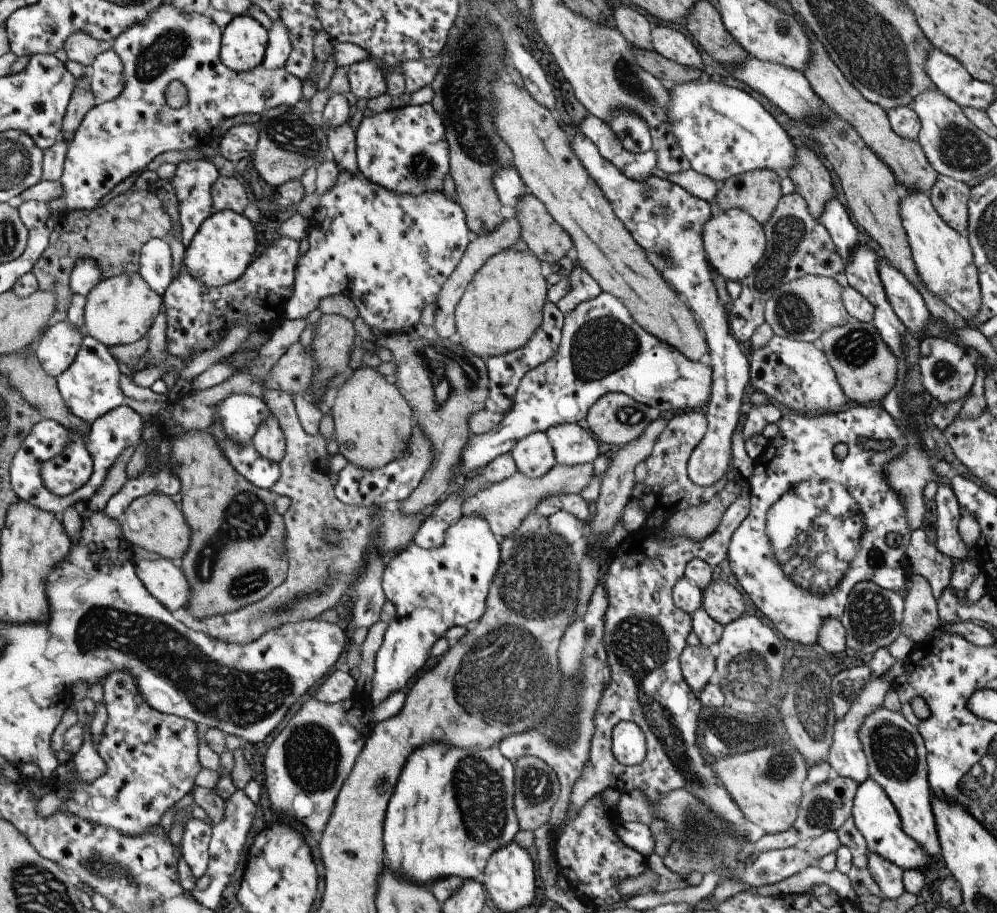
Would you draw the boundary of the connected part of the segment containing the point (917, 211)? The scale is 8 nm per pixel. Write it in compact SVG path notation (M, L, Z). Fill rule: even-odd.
M903 190L899 214L919 279L922 279L927 290L935 294L943 303L948 304L968 321L972 321L979 313L981 288L973 250L967 235L950 228L950 225L946 224L936 212L931 197L920 191L914 193Z

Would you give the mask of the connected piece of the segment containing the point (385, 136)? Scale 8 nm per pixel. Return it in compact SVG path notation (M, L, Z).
M431 103L425 105L406 105L404 107L396 107L389 109L379 114L365 115L355 131L355 141L357 144L357 165L358 170L373 183L379 184L388 190L393 190L399 193L408 193L414 196L419 196L424 192L440 191L444 176L449 172L449 144L447 134L441 116L432 108Z

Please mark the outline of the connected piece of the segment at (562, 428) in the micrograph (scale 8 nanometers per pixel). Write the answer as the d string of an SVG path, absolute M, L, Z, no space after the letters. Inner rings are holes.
M577 423L557 424L546 432L551 440L558 463L574 465L592 463L600 455L594 436Z

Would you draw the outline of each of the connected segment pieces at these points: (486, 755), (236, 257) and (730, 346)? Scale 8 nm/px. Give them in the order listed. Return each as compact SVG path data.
M445 741L442 744L428 742L410 754L397 778L383 824L386 865L398 870L401 877L428 886L449 876L481 879L490 855L514 841L520 829L513 807L515 763L508 760L497 746L482 750L446 744Z
M231 210L215 212L198 229L185 250L184 264L196 279L211 287L221 287L238 280L256 258L256 248L261 241L258 232L244 213Z
M573 137L571 147L586 172L610 201L614 214L647 254L649 262L700 318L707 338L713 381L711 400L703 409L707 433L690 455L687 475L700 486L716 484L728 472L732 458L732 433L737 429L740 414L745 408L750 382L747 348L731 333L728 307L718 304L718 293L703 247L701 232L703 224L712 216L710 203L694 196L683 186L655 175L641 181L628 178L599 154L598 147L588 137Z

